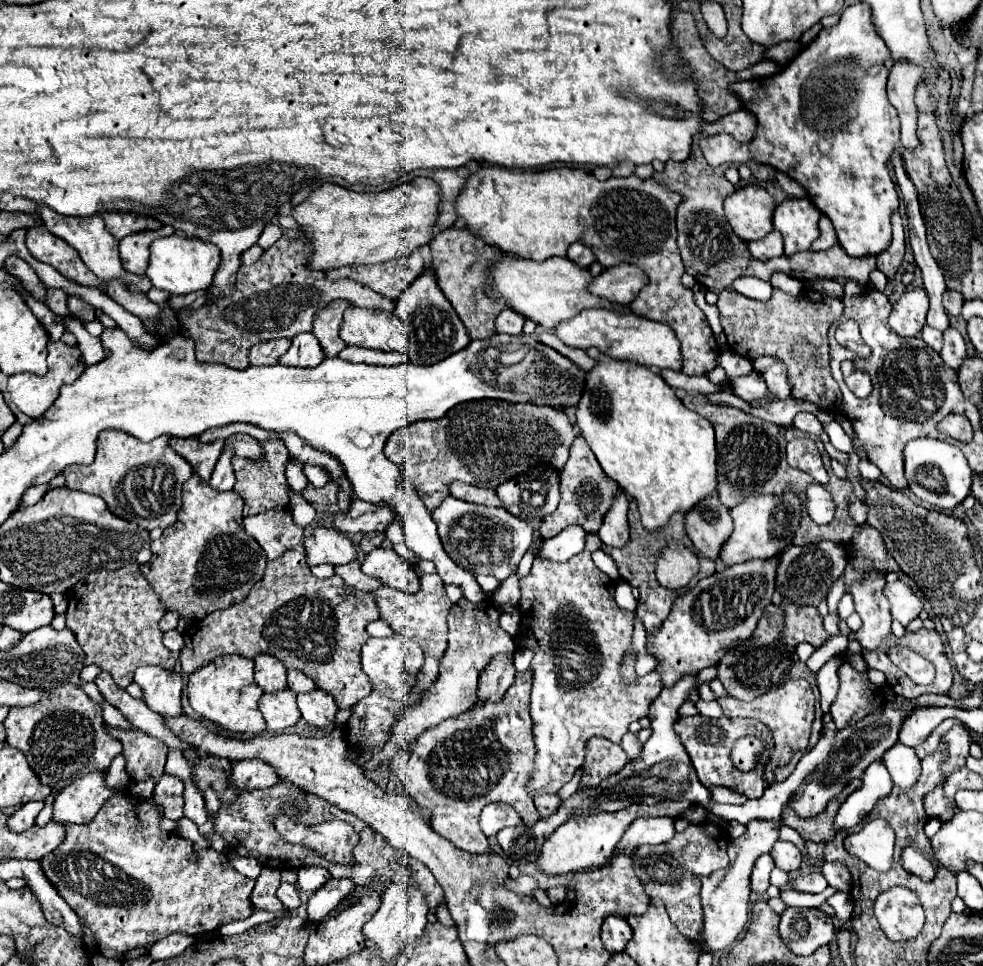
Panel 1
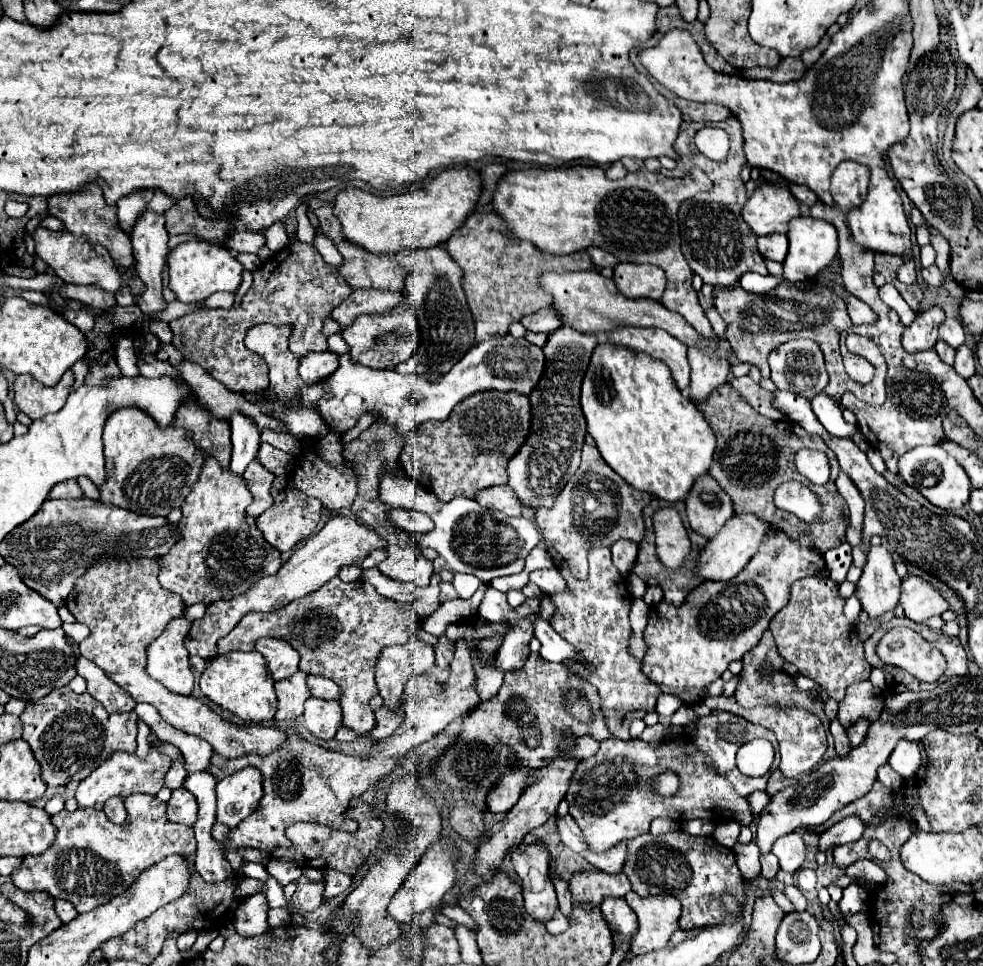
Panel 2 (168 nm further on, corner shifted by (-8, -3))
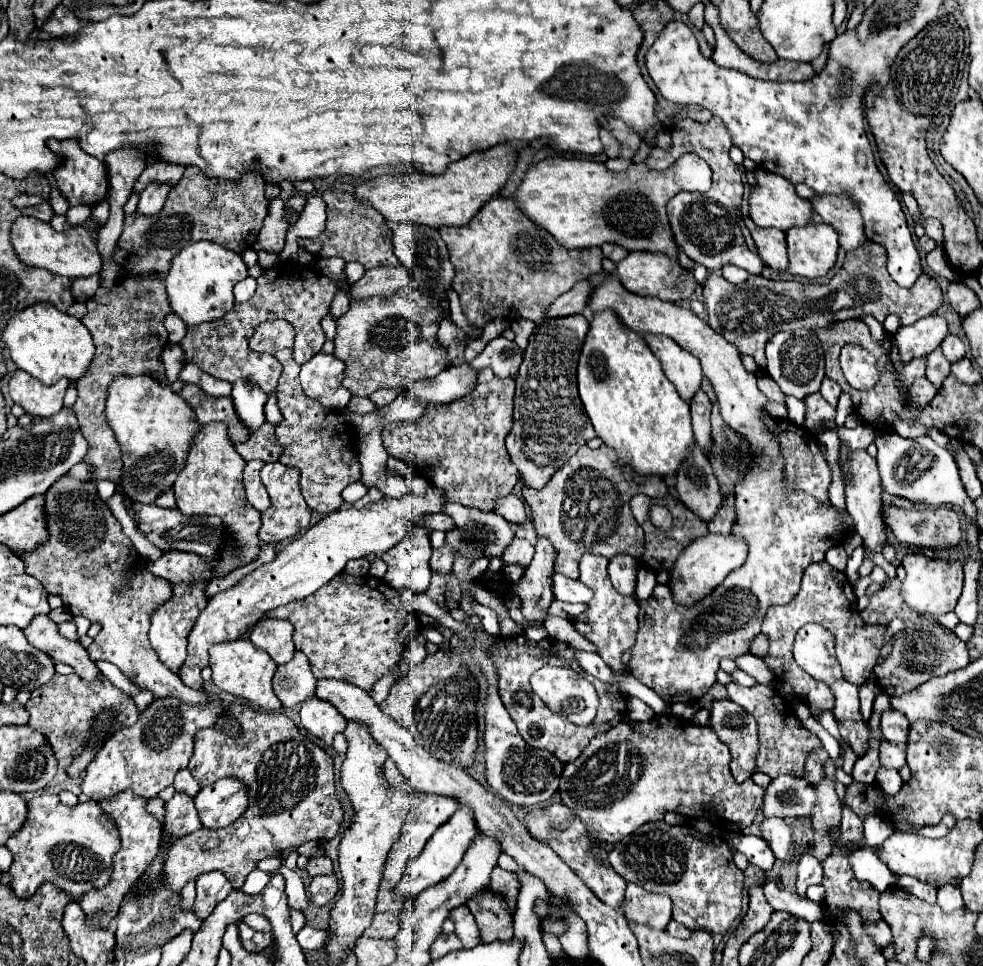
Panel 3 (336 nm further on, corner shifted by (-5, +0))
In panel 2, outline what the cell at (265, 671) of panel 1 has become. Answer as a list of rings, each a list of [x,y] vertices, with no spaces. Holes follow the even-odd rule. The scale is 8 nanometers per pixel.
[[[262,637],[260,643],[256,643],[256,651],[264,655],[274,681],[288,679],[298,671],[298,653],[282,639]]]

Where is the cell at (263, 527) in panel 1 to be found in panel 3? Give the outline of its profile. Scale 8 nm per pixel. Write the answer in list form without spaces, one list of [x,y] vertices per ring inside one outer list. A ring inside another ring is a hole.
[[[273,462],[273,464],[265,464],[261,470],[261,480],[269,492],[271,498],[271,506],[261,512],[261,528],[259,528],[259,538],[263,542],[273,542],[273,544],[281,544],[291,540],[293,536],[301,534],[305,528],[309,528],[309,520],[311,520],[311,510],[307,508],[303,494],[301,494],[301,486],[299,486],[299,478],[301,472],[299,468],[293,466],[285,466],[281,462]]]

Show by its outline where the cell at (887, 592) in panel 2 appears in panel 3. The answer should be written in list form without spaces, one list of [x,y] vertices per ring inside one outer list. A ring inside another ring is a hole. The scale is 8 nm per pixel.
[[[841,444],[841,458],[849,464],[849,478],[845,480],[845,506],[849,516],[853,518],[855,524],[855,532],[863,538],[863,544],[873,550],[873,552],[881,552],[883,542],[887,540],[885,534],[885,522],[883,522],[883,500],[881,500],[881,480],[879,480],[879,470],[875,464],[875,458],[871,458],[865,450],[861,452],[849,452],[849,448],[845,448]]]

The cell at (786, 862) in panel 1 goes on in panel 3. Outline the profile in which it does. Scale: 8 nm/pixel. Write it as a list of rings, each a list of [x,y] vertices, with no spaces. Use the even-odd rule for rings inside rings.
[[[765,818],[761,822],[761,838],[767,840],[775,858],[785,860],[789,858],[791,846],[791,826],[781,818]]]

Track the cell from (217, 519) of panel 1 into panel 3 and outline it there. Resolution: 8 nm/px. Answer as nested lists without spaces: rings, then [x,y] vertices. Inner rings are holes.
[[[213,422],[199,428],[197,436],[193,436],[193,444],[189,448],[189,456],[185,458],[185,468],[179,472],[173,490],[177,498],[177,508],[183,514],[213,514],[223,518],[229,530],[229,546],[221,550],[221,558],[215,560],[215,578],[223,578],[229,570],[249,564],[257,558],[261,540],[257,536],[261,520],[259,512],[245,500],[243,488],[243,468],[245,460],[235,452],[235,446],[227,438],[225,424]]]

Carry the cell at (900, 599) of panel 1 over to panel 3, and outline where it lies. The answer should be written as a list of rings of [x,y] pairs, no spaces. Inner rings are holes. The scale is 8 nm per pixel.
[[[909,552],[901,566],[907,572],[907,578],[903,580],[901,596],[919,614],[947,614],[957,606],[957,600],[963,590],[963,560],[957,558],[955,562],[941,560],[941,558],[929,558],[919,552]]]

